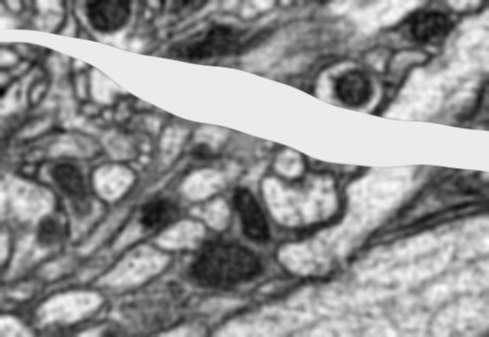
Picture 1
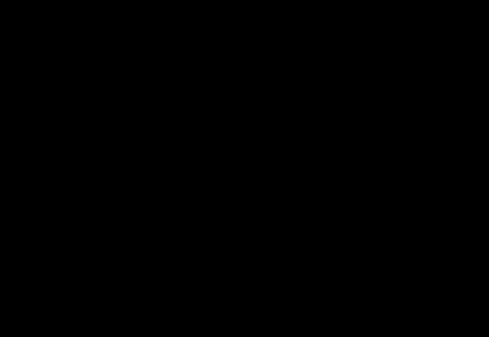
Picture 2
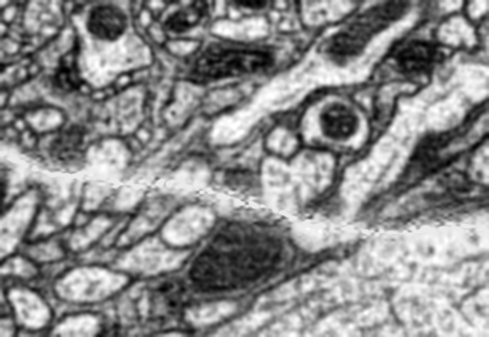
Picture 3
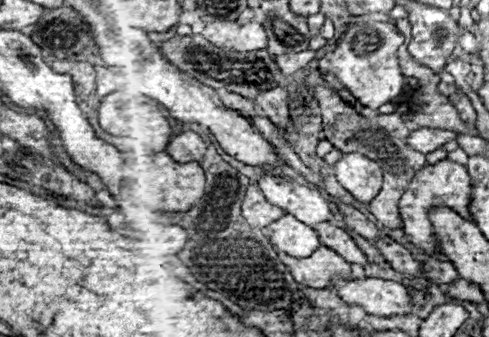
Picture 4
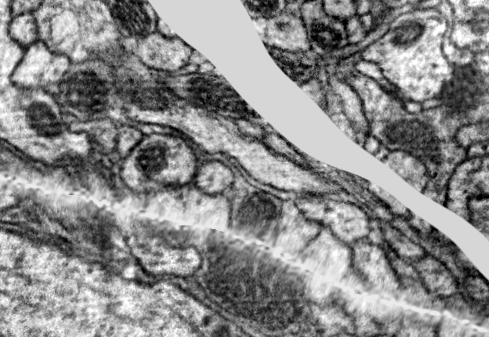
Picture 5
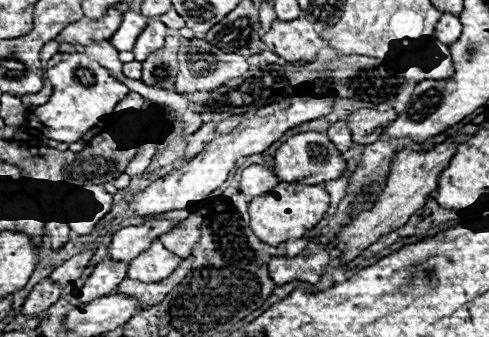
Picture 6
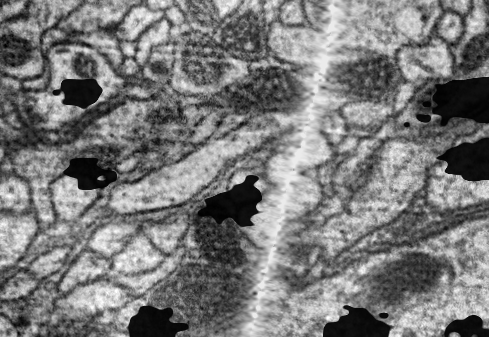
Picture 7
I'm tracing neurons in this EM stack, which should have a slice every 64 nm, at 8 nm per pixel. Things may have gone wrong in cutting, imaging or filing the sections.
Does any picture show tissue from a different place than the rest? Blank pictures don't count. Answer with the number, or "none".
none

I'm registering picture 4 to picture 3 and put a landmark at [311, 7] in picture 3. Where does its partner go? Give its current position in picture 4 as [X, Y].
[162, 11]

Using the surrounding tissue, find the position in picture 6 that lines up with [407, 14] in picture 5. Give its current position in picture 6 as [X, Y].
[83, 57]

